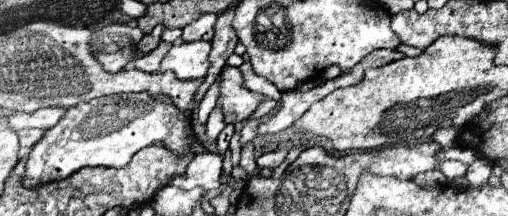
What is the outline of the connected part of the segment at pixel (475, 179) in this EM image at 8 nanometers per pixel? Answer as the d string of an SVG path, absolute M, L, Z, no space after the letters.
M483 158L475 160L475 162L467 168L467 174L465 174L465 178L467 178L467 182L469 182L471 188L475 188L475 186L477 186L477 188L479 188L479 186L485 186L489 176L491 176L491 164L489 164L487 160L483 160Z

